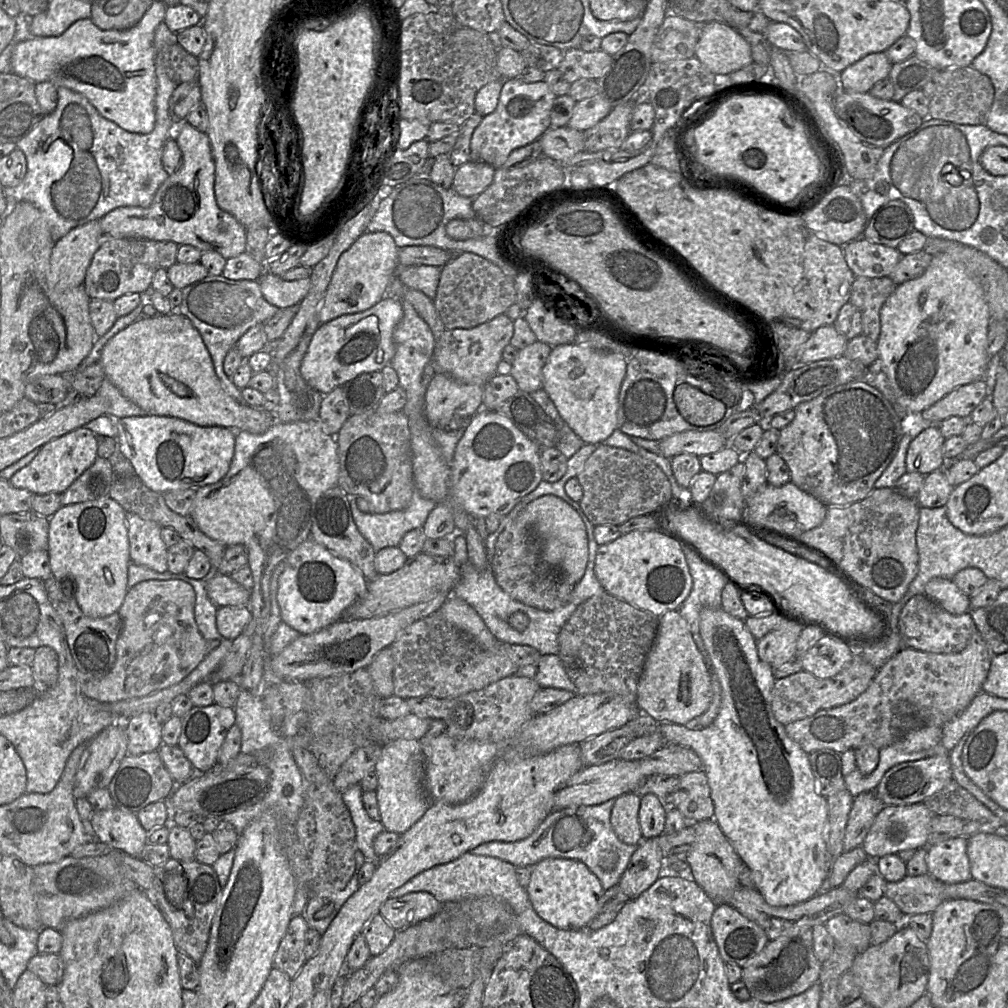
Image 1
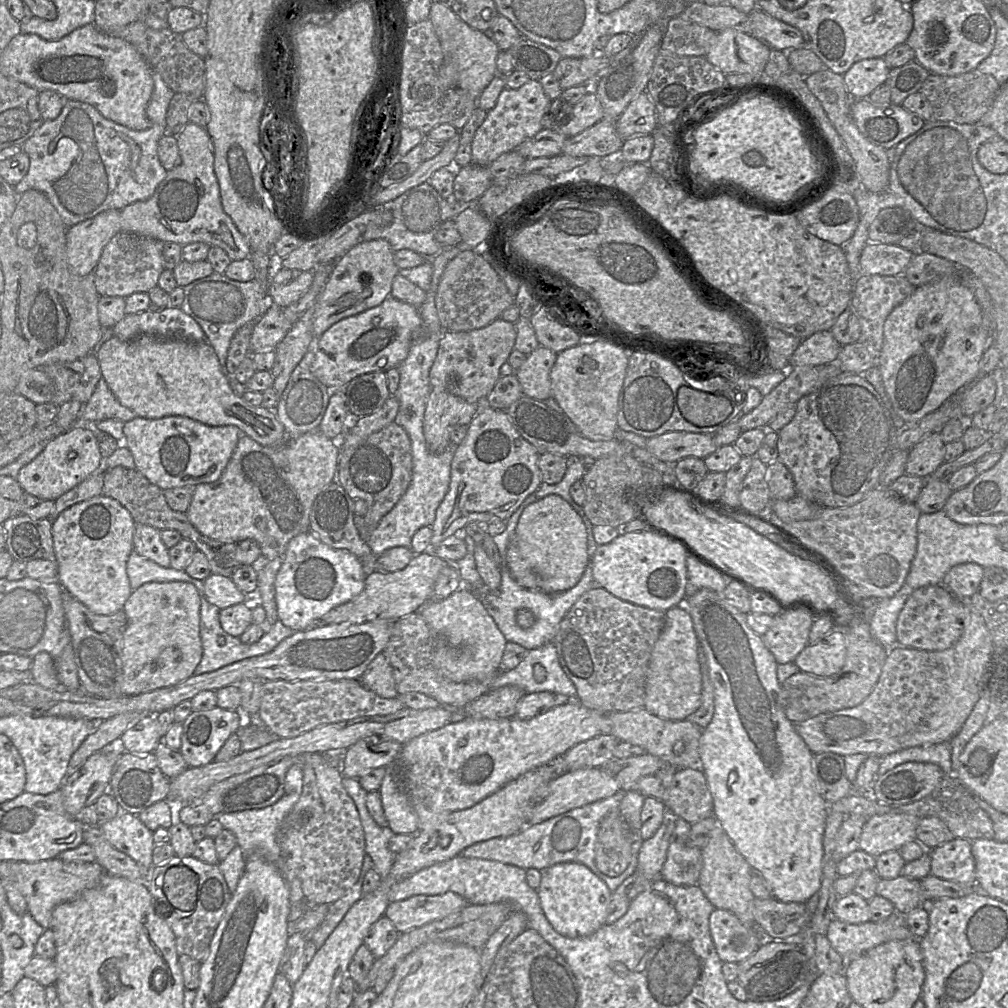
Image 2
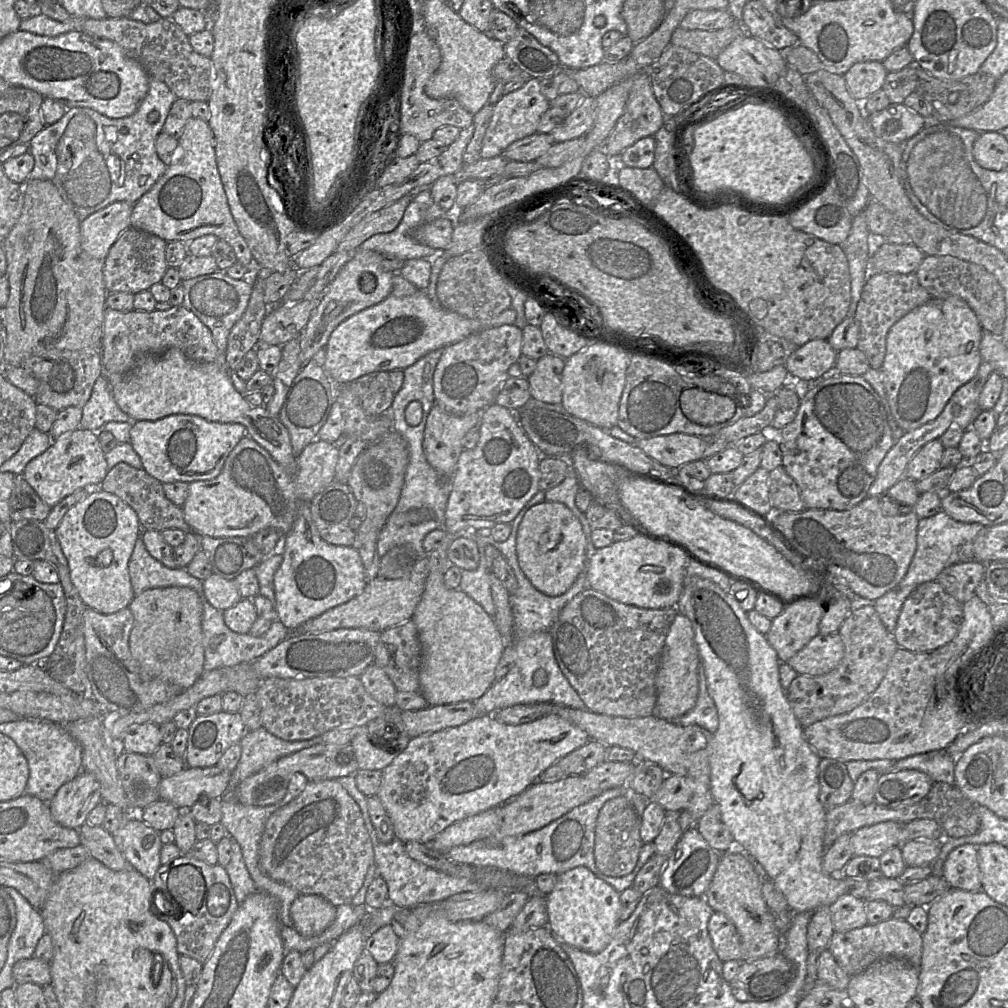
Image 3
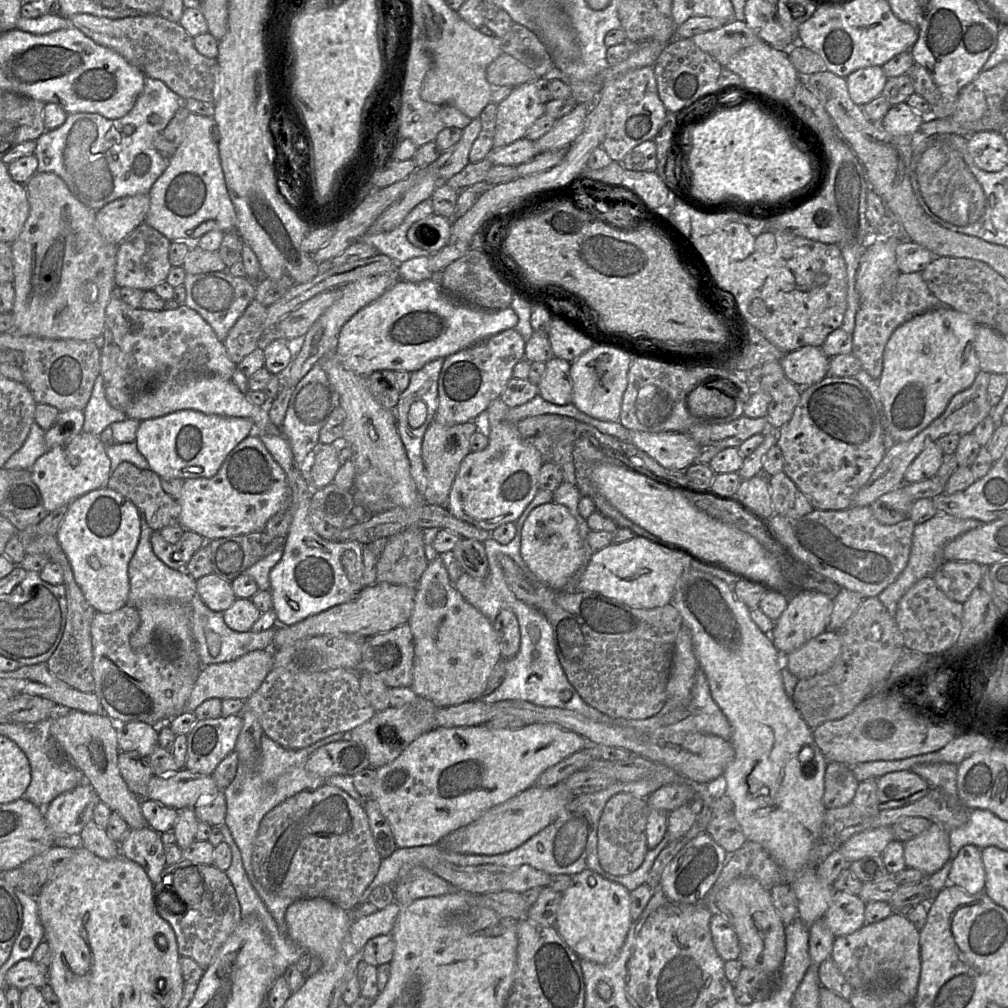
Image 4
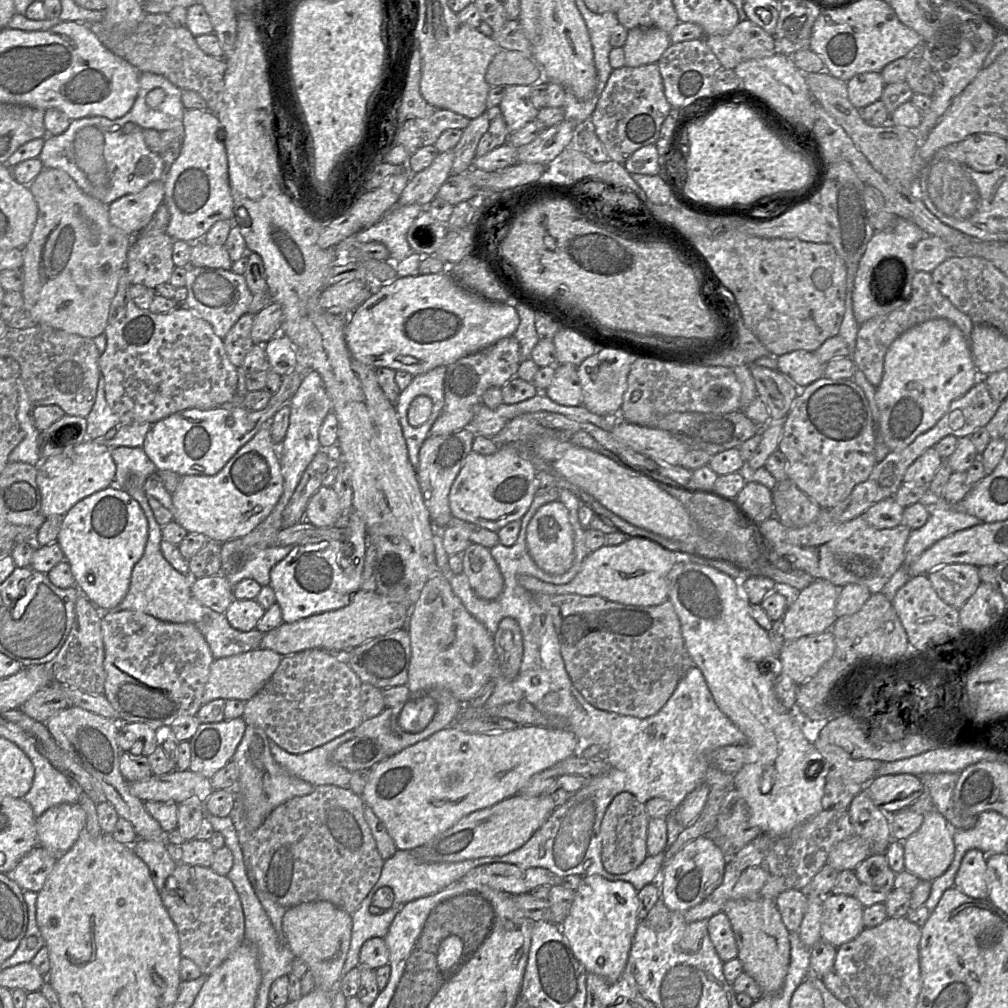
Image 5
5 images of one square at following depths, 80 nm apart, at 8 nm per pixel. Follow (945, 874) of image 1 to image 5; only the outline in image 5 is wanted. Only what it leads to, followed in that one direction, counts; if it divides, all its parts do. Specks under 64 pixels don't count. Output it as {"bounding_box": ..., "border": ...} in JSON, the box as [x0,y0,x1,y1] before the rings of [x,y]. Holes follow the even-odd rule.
{"bounding_box":[954,849,988,898],"border":[[[978,849],[968,850],[954,879],[954,886],[969,897],[988,898],[986,857]]]}

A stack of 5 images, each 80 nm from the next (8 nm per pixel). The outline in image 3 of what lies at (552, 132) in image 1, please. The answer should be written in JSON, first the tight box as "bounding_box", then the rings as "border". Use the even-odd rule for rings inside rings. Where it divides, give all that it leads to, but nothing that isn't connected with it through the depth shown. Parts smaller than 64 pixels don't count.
{"bounding_box":[501,133,554,161],"border":[[[535,133],[510,144],[501,154],[509,161],[535,161],[554,144],[551,134]]]}

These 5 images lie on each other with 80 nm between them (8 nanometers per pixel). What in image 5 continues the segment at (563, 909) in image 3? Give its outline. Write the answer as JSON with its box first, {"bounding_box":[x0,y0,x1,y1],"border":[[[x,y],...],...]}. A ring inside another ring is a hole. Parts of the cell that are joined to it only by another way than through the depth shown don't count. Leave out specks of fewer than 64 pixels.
{"bounding_box":[560,875,639,982],"border":[[[600,875],[582,876],[575,898],[560,929],[575,957],[586,971],[616,982],[622,975],[639,919],[638,891],[626,881],[611,881]]]}

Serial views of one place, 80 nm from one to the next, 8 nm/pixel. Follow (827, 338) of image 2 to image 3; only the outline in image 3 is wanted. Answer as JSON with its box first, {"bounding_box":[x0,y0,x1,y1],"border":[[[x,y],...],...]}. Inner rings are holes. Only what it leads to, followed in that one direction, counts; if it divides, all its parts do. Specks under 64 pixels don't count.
{"bounding_box":[787,339,837,383],"border":[[[813,339],[799,346],[787,359],[789,380],[813,383],[834,371],[837,351],[827,339]]]}

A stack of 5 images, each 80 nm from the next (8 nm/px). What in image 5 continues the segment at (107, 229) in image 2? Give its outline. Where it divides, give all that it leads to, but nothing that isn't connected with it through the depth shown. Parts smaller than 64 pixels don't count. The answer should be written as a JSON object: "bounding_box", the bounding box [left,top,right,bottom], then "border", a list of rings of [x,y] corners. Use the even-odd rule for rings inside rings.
{"bounding_box":[109,180,164,235],"border":[[[163,180],[149,183],[137,193],[124,195],[109,206],[110,222],[128,235],[139,233],[164,203]]]}

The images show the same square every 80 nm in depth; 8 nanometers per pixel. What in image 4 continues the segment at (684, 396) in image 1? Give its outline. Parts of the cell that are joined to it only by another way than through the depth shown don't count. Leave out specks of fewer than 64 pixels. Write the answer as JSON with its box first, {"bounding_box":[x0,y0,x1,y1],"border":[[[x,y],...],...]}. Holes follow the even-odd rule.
{"bounding_box":[686,385,735,418],"border":[[[705,385],[694,388],[686,398],[689,412],[697,418],[725,418],[733,413],[735,400]]]}

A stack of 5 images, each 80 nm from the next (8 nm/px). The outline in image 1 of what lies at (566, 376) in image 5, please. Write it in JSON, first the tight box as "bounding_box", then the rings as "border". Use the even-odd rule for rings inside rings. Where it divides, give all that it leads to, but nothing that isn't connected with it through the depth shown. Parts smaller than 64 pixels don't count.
{"bounding_box":[510,341,552,393],"border":[[[536,341],[520,350],[511,363],[510,375],[515,379],[520,391],[532,393],[542,389],[542,369],[552,346]]]}

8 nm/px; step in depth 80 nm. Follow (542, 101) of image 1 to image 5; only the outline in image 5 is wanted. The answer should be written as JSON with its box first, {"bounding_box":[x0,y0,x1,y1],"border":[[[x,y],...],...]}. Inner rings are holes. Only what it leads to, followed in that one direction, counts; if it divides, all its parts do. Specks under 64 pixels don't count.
{"bounding_box":[498,85,538,135],"border":[[[509,85],[503,87],[504,97],[498,106],[510,135],[536,119],[538,110],[531,101],[531,86]]]}

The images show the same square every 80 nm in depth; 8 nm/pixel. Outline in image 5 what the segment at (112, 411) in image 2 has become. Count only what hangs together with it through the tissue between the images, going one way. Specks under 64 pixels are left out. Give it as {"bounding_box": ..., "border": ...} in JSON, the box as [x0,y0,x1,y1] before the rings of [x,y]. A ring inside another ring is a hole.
{"bounding_box":[86,373,120,440],"border":[[[100,373],[95,403],[86,417],[86,437],[91,440],[102,440],[108,430],[118,427],[120,420],[110,409],[105,398],[105,382]]]}

